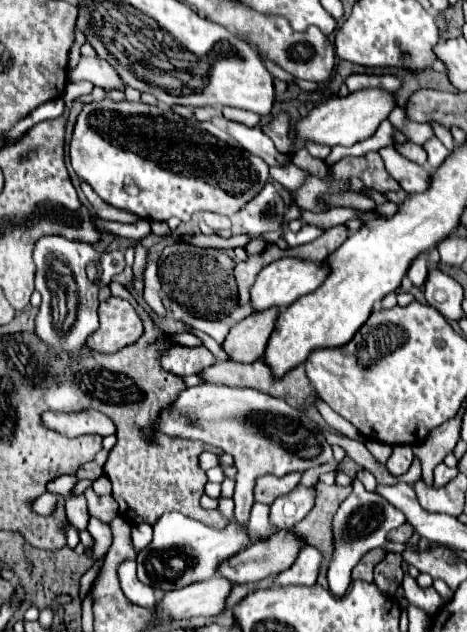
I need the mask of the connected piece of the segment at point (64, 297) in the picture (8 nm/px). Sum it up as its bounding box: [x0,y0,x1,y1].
[34,236,126,354]

